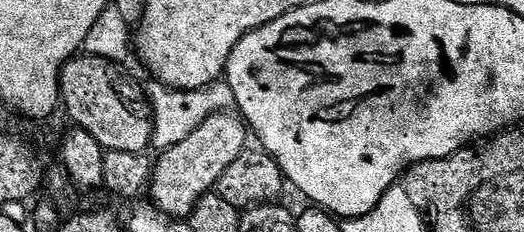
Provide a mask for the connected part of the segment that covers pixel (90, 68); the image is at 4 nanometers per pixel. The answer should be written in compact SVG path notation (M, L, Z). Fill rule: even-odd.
M79 54L62 67L62 76L58 79L60 104L66 107L71 125L88 130L96 142L107 152L147 151L154 143L154 114L150 110L147 93L138 89L138 84L125 72L121 64L115 64L104 58Z

